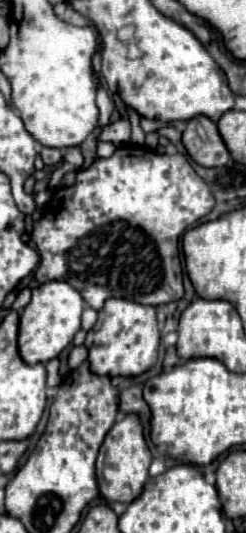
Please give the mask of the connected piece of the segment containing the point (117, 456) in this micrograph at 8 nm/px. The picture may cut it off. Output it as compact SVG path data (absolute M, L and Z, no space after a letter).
M131 413L125 415L125 419L117 421L113 429L107 433L99 457L97 457L97 481L99 481L99 491L107 501L119 501L119 503L131 503L135 501L143 485L149 477L149 465L153 457L149 451L149 445L143 435L143 425L139 421L139 415Z

